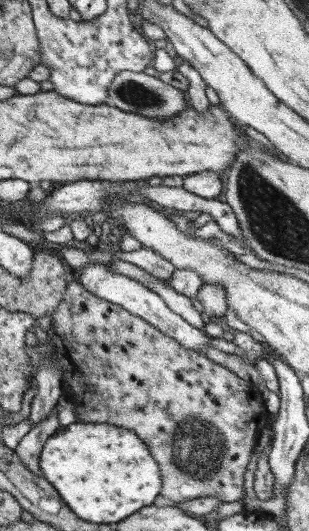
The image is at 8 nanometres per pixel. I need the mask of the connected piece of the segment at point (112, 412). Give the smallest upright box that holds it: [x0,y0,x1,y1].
[23,278,269,503]

